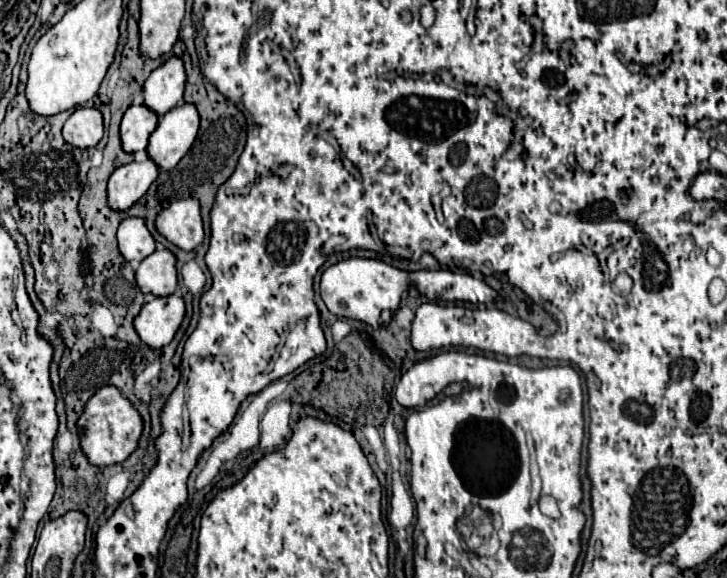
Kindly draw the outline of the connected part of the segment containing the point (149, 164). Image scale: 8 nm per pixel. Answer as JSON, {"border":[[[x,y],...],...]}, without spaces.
{"border":[[[147,157],[141,163],[131,161],[127,165],[117,167],[109,177],[109,187],[107,187],[109,207],[115,211],[129,209],[147,193],[157,175],[159,167],[151,157]]]}

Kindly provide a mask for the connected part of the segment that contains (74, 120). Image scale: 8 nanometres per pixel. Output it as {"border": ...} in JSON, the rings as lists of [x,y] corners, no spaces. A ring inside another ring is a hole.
{"border":[[[79,107],[63,125],[67,143],[89,149],[103,139],[103,113],[95,107]]]}

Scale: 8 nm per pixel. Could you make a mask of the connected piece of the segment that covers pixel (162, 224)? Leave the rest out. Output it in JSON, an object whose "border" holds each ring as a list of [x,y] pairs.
{"border":[[[193,197],[173,201],[157,215],[155,225],[159,233],[163,233],[171,243],[185,251],[193,251],[197,245],[201,245],[205,237],[201,205]]]}

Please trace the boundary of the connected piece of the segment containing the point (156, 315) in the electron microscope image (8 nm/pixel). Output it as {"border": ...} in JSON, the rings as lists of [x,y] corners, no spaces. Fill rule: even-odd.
{"border":[[[177,295],[153,297],[143,305],[143,311],[135,317],[135,329],[143,343],[151,349],[169,345],[179,331],[185,317],[185,301]]]}

